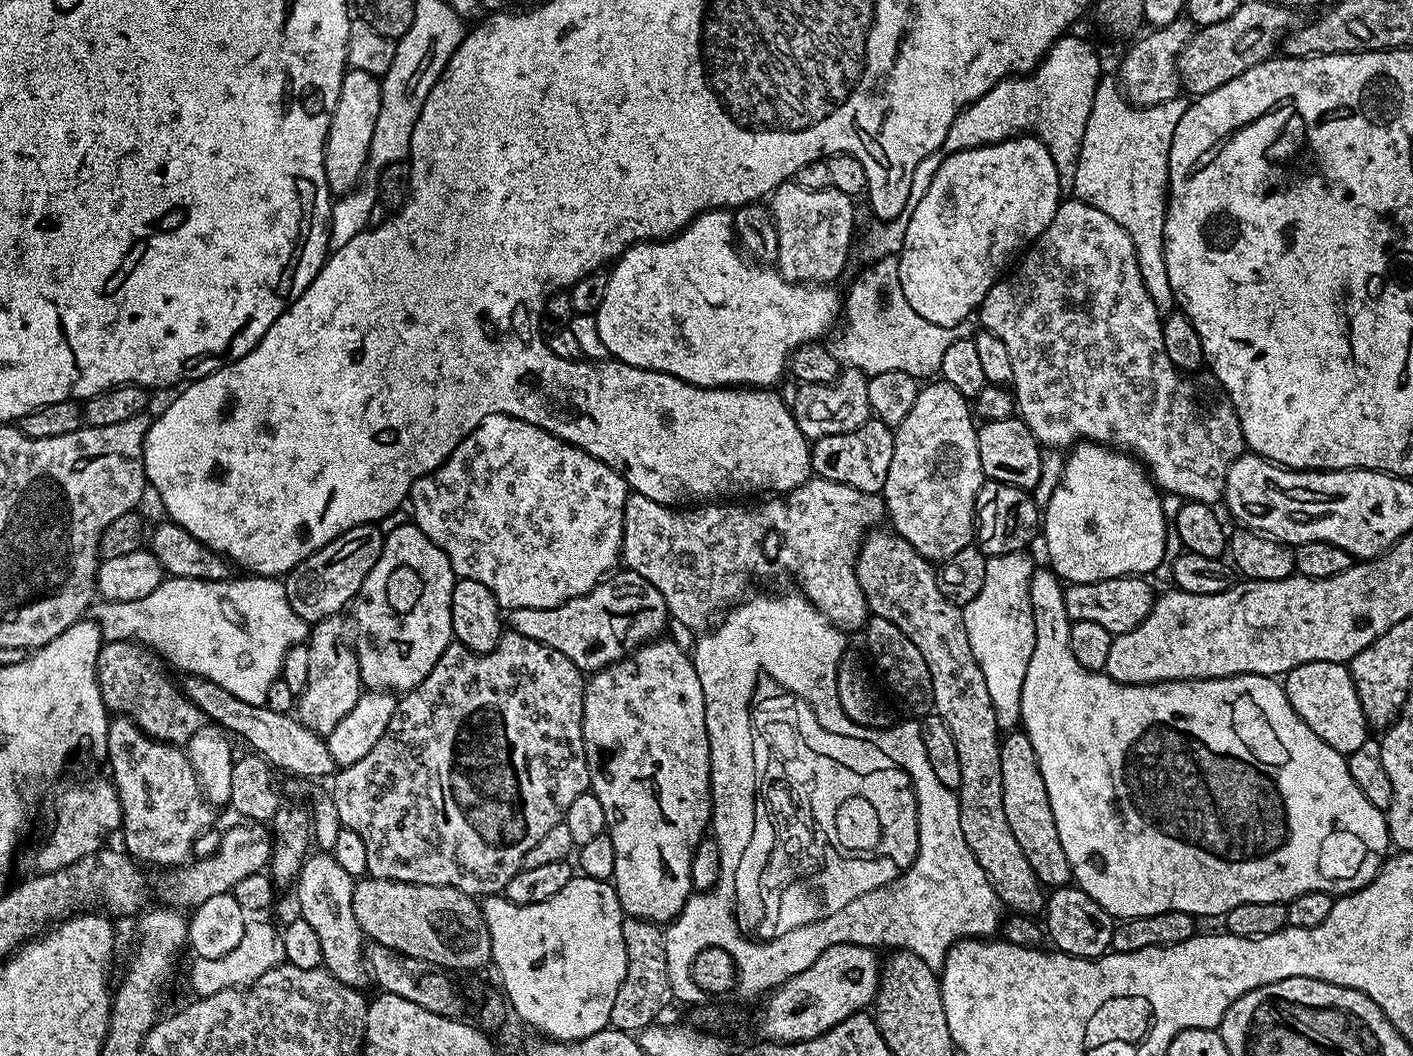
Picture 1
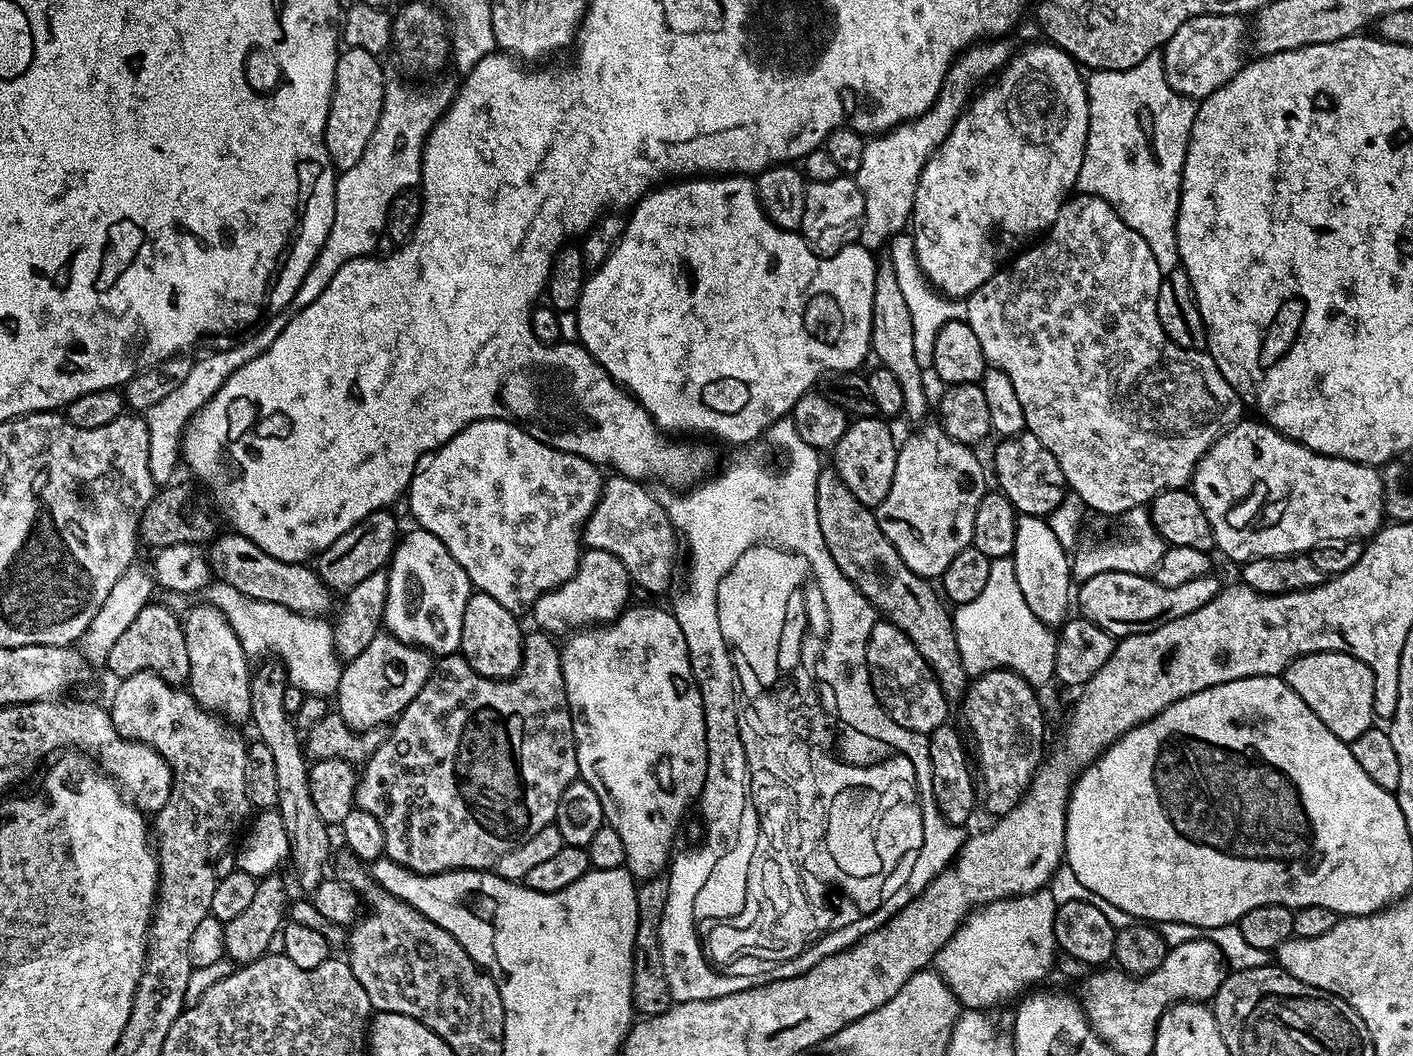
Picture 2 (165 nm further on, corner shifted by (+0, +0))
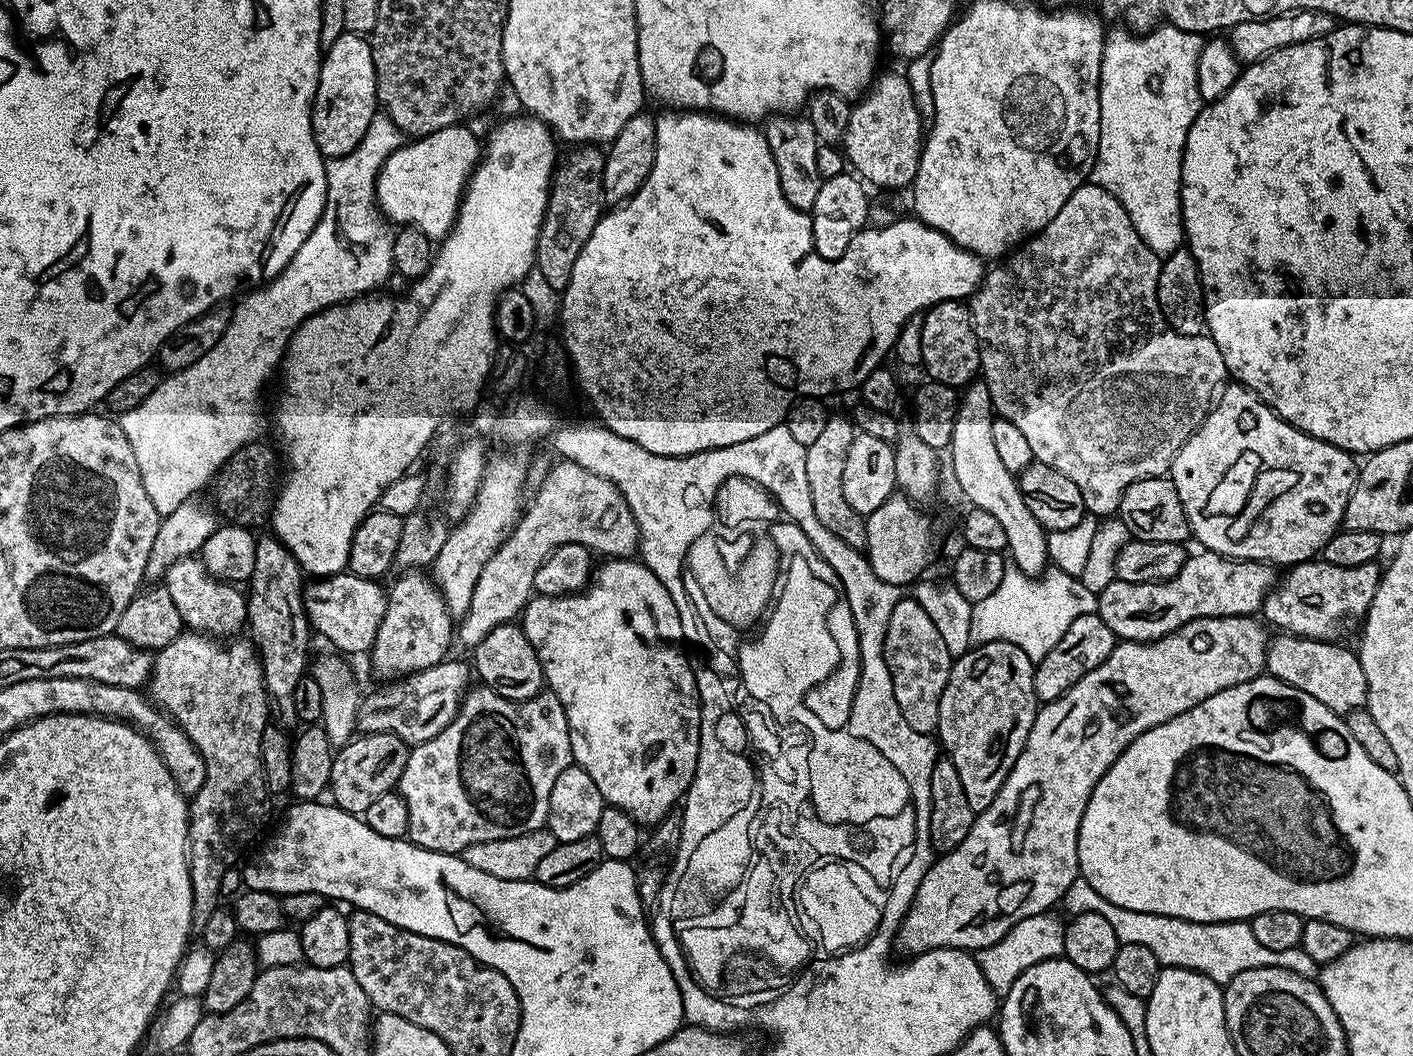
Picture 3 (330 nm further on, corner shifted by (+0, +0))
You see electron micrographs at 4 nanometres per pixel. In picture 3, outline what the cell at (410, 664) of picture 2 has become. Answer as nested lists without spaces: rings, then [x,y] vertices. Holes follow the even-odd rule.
[[[420,570],[400,572],[392,588],[387,589],[388,605],[386,614],[382,618],[382,626],[378,626],[378,634],[372,643],[370,659],[372,668],[384,679],[384,682],[393,678],[411,676],[414,672],[421,672],[423,668],[429,668],[439,664],[449,655],[448,647],[454,644],[454,618],[444,605],[444,597],[440,595],[440,589],[436,587],[431,575]]]

